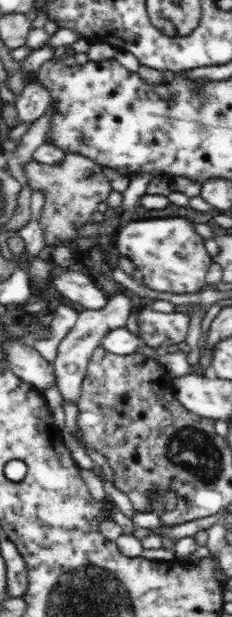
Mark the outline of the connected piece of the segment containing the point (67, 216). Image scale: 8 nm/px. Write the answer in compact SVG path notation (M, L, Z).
M69 154L56 165L45 164L31 158L25 164L25 175L32 190L45 192L45 205L38 220L46 242L38 254L42 259L51 257L51 250L57 242L78 237L77 228L92 220L93 213L98 212L99 204L105 202L113 190L111 181L105 177L103 169L82 154Z

